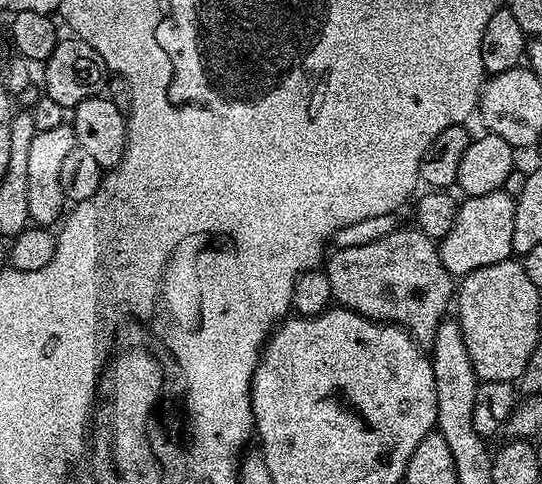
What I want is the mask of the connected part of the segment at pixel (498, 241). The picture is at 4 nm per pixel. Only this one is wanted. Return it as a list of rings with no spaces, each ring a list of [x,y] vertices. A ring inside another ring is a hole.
[[[500,189],[487,192],[487,196],[466,197],[464,201],[458,205],[451,232],[447,232],[447,236],[439,242],[443,268],[447,268],[447,272],[454,276],[464,276],[475,272],[475,268],[508,262],[514,257],[515,198]]]

